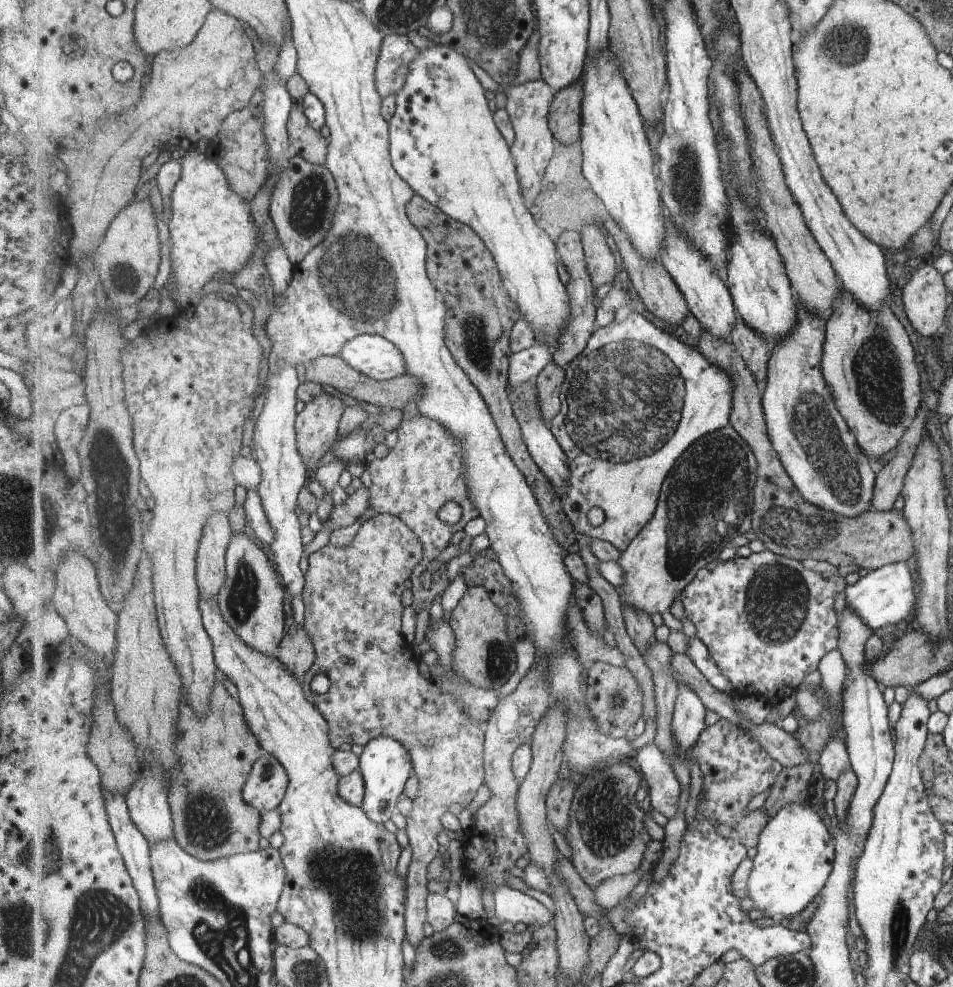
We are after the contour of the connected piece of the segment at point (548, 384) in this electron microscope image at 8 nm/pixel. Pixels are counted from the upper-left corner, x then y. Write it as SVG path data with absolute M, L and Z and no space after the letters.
M556 362L546 365L546 369L537 378L538 401L542 410L542 418L551 428L553 419L561 412L560 397L566 371Z

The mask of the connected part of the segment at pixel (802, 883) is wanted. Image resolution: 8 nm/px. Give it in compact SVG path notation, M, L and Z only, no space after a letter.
M787 803L764 826L754 857L754 867L751 871L748 887L755 907L755 915L769 917L775 922L782 922L783 918L793 916L805 910L811 902L815 901L821 890L824 889L829 875L836 862L836 842L833 831L829 831L823 818L803 803Z

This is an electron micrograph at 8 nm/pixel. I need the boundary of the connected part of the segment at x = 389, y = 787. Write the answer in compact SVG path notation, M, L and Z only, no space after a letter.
M377 737L369 741L360 756L360 768L364 776L366 795L360 806L375 822L389 822L393 812L398 810L400 797L405 790L405 782L411 778L414 766L412 755L401 741L393 737Z

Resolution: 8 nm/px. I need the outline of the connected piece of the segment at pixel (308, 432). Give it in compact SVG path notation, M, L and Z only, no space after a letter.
M323 393L298 414L298 449L307 468L318 468L328 459L327 452L340 436L345 408L339 396Z

